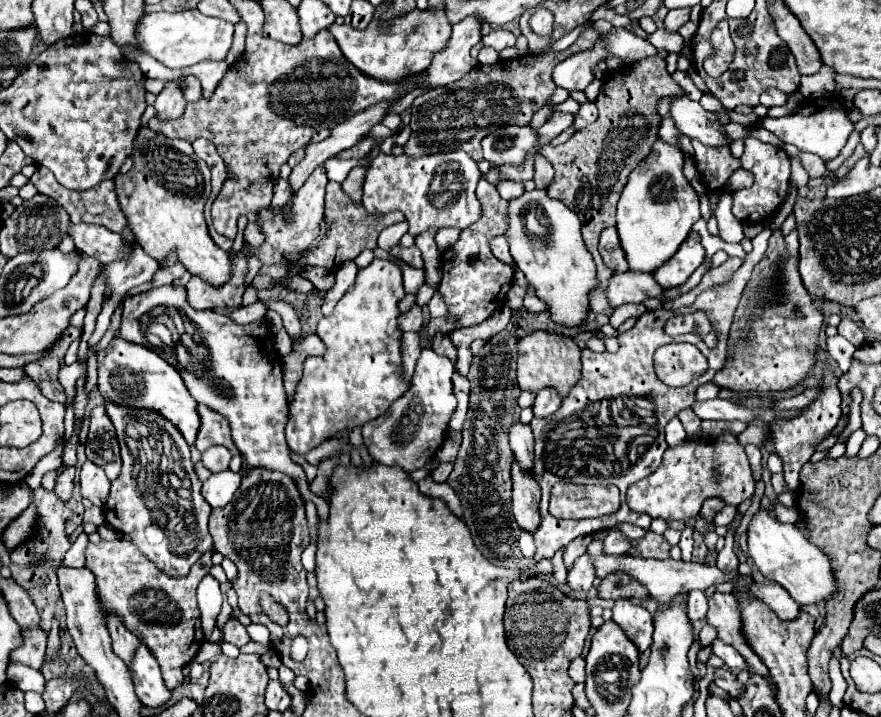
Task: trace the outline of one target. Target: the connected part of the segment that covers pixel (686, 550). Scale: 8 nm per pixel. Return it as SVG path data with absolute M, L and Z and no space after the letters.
M686 527L684 531L682 531L682 539L680 539L680 543L678 543L678 547L682 549L682 561L690 561L690 557L692 557L692 533L694 533L694 529L692 527Z

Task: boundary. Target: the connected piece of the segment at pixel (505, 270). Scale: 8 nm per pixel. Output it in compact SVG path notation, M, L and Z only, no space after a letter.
M484 177L478 183L476 195L482 203L482 217L478 223L470 225L468 229L462 231L460 239L452 245L452 249L442 253L442 281L438 285L438 291L448 307L446 317L452 317L458 327L472 327L478 325L486 319L490 319L502 305L504 297L512 285L514 271L510 265L498 261L490 247L488 241L496 235L504 235L508 229L508 201L500 199L498 189L490 185Z

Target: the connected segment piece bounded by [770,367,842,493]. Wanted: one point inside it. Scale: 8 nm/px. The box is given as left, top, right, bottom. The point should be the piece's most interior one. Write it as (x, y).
(795, 440)

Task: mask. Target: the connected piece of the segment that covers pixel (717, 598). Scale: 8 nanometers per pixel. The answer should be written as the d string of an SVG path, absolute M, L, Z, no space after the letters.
M714 593L714 597L710 597L710 609L706 619L710 625L718 629L718 637L728 645L732 645L748 661L748 667L752 673L770 679L766 665L760 661L760 657L756 657L756 653L752 653L752 647L748 645L748 641L744 641L740 605L734 595Z

